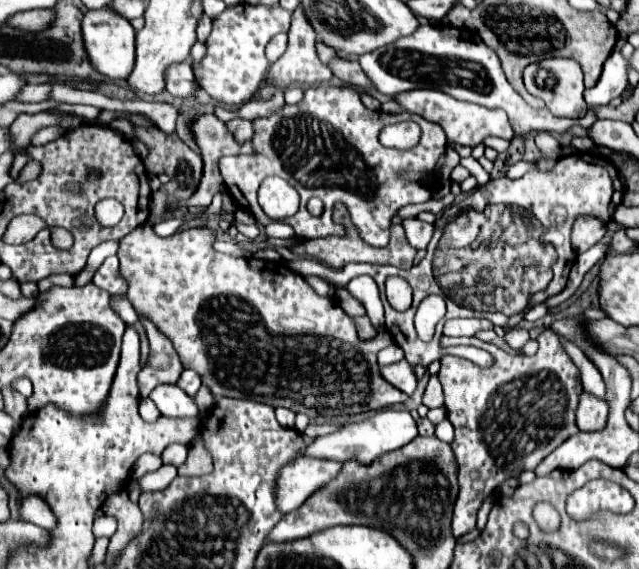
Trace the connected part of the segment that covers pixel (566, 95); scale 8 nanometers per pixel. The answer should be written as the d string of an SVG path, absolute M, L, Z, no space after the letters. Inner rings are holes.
M544 59L540 63L530 63L524 69L524 85L528 93L534 97L540 97L550 113L556 117L584 117L588 107L584 103L584 81L582 81L582 69L574 59Z

